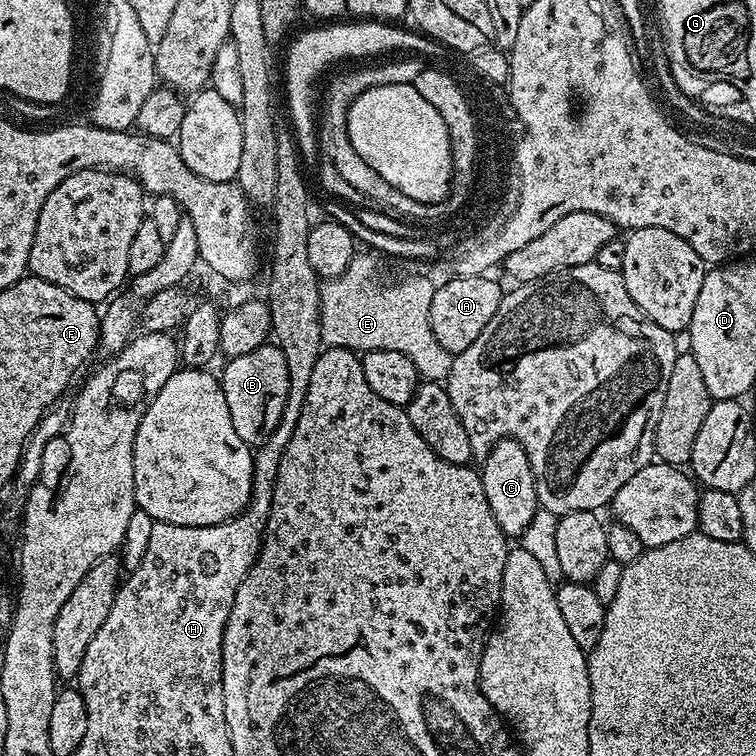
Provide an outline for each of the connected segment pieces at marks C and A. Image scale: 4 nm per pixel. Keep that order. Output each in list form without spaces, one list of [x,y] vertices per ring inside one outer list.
[[[500,440],[492,447],[490,454],[483,457],[482,464],[484,468],[479,469],[479,474],[482,478],[482,490],[486,490],[486,502],[490,502],[490,510],[494,513],[498,526],[502,526],[504,535],[518,538],[526,530],[526,526],[530,526],[536,509],[540,507],[530,458],[516,440]]]
[[[484,274],[468,275],[472,276],[456,276],[444,285],[441,283],[430,302],[430,330],[434,330],[434,338],[438,338],[442,350],[453,354],[466,350],[486,330],[486,322],[494,318],[502,295],[498,281],[480,276]]]

